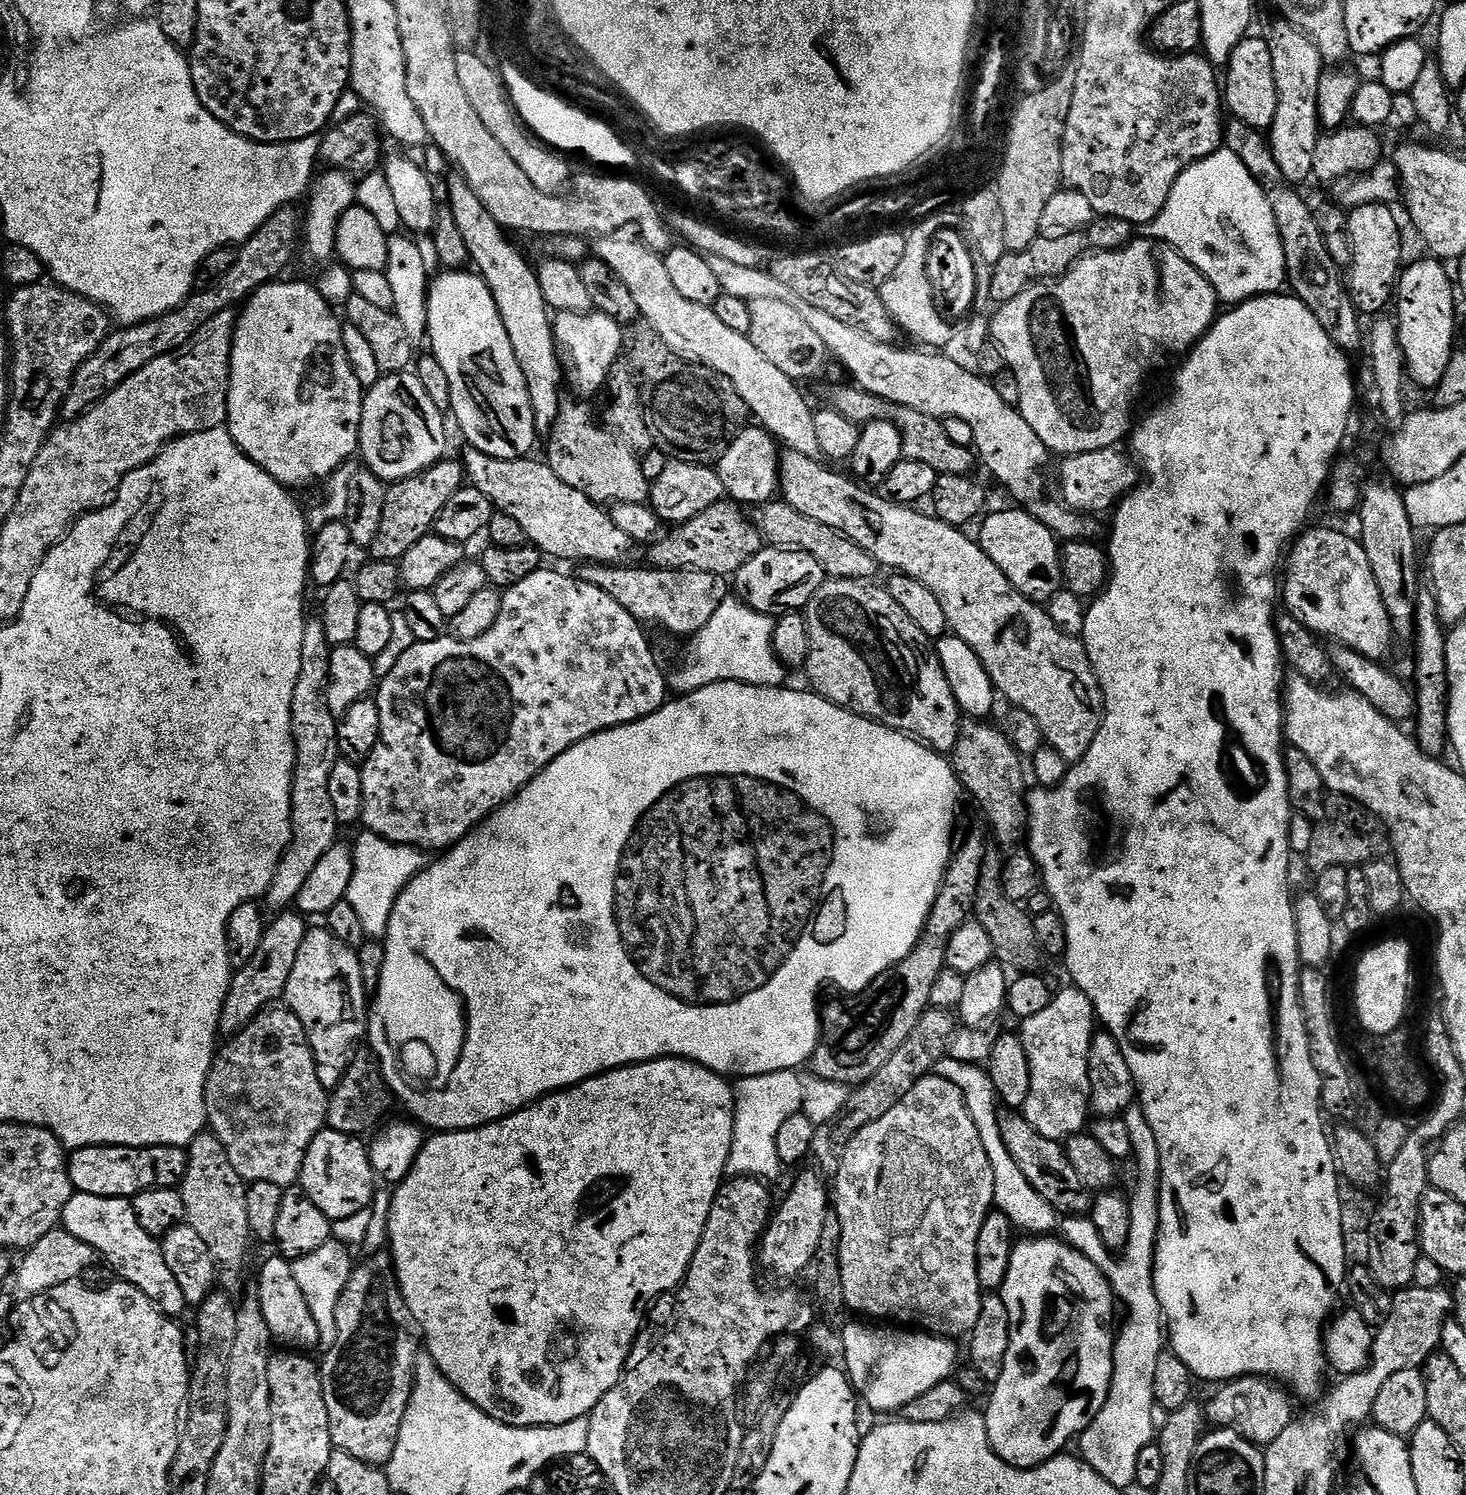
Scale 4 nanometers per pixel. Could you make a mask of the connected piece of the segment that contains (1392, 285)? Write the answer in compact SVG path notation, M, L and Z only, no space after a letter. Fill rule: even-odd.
M1387 204L1358 205L1348 212L1348 235L1352 248L1352 273L1346 283L1352 294L1356 311L1365 317L1375 317L1384 307L1393 303L1398 292L1402 271L1400 259L1404 256L1404 240L1400 237L1400 224L1393 209Z

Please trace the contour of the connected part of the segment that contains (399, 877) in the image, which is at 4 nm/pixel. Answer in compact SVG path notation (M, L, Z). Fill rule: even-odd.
M367 830L361 833L356 844L354 843L356 869L352 880L350 903L354 906L354 910L358 910L358 918L362 918L365 937L380 938L387 933L396 899L412 879L424 871L426 856L421 849L414 848L410 844L395 844Z

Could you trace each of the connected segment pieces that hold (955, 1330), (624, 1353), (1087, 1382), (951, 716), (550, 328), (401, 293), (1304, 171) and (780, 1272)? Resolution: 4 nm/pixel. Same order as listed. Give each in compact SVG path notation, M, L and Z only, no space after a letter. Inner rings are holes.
M935 1074L923 1076L917 1080L913 1088L908 1089L906 1098L890 1114L882 1114L878 1122L870 1122L854 1138L848 1147L848 1155L842 1158L842 1166L834 1177L834 1211L838 1214L842 1226L840 1244L840 1260L842 1287L845 1290L845 1302L849 1309L861 1312L861 1317L871 1318L876 1322L895 1322L900 1326L915 1326L917 1329L932 1333L933 1336L949 1338L967 1337L974 1330L974 1322L978 1322L978 1314L982 1310L984 1296L978 1282L978 1230L982 1230L982 1222L986 1222L989 1212L994 1208L994 1170L990 1166L990 1158L986 1154L986 1146L982 1146L982 1138L978 1134L978 1126L974 1126L974 1118L968 1109L968 1097L946 1078Z
M664 1056L660 1060L648 1060L644 1064L630 1064L627 1068L616 1068L612 1072L603 1072L601 1076L591 1076L589 1080L584 1080L581 1084L574 1085L573 1088L565 1088L563 1092L553 1092L551 1096L543 1096L536 1103L529 1104L527 1108L519 1108L517 1112L512 1112L509 1116L494 1121L493 1124L484 1124L480 1128L468 1128L465 1132L441 1132L429 1135L425 1139L408 1177L402 1183L395 1185L388 1215L388 1244L396 1269L396 1277L402 1290L402 1298L406 1298L406 1306L410 1306L410 1314L426 1341L427 1355L434 1358L438 1370L442 1370L442 1374L446 1374L448 1381L470 1402L474 1402L474 1406L478 1406L483 1412L490 1414L490 1418L515 1428L557 1428L566 1422L574 1422L578 1418L591 1414L594 1406L598 1406L598 1402L602 1402L605 1394L624 1375L626 1365L629 1363L629 1361L627 1362L628 1355L631 1354L632 1347L636 1344L636 1335L639 1334L640 1327L644 1324L644 1311L647 1310L648 1303L658 1299L663 1292L670 1291L669 1293L671 1293L673 1290L679 1289L680 1285L684 1283L684 1275L687 1274L690 1262L694 1258L694 1250L698 1250L698 1242L706 1230L706 1222L710 1218L714 1198L726 1179L728 1155L735 1125L736 1097L733 1085L725 1077L712 1072L706 1066L697 1064L694 1060L681 1060L678 1056Z
M1036 1234L1031 1238L1021 1239L1012 1251L1010 1270L1006 1274L1006 1282L1002 1295L1006 1302L1006 1314L1010 1314L1010 1350L1006 1350L1006 1362L1002 1366L1002 1374L991 1385L990 1395L987 1397L988 1409L983 1409L982 1415L986 1422L986 1430L990 1438L990 1446L1006 1462L1015 1468L1037 1468L1040 1464L1061 1455L1063 1447L1070 1438L1082 1436L1099 1411L1106 1404L1112 1385L1112 1345L1114 1343L1114 1321L1118 1316L1118 1301L1112 1292L1112 1281L1108 1279L1105 1269L1099 1268L1079 1247L1072 1247L1063 1238L1052 1234Z
M825 579L808 603L806 619L810 650L808 657L802 661L802 668L808 671L811 691L840 708L913 737L936 752L951 753L960 737L962 723L954 690L950 690L950 682L946 682L934 641L914 626L914 618L910 618L910 614L906 614L894 598L890 598L887 587L880 585L879 588L876 582L866 580Z
M460 174L454 176L448 184L447 203L462 232L471 263L477 264L475 267L479 275L484 277L488 289L494 294L498 312L506 326L506 332L510 334L514 358L518 358L518 366L522 366L522 374L526 378L526 390L530 394L530 406L534 410L537 437L547 438L552 435L552 428L562 407L560 383L565 383L566 372L562 367L562 356L556 343L554 316L542 294L539 271L508 241L509 233L500 227L494 214L490 214L482 198L478 198L478 194L464 177Z
M375 172L363 177L357 185L357 203L366 207L377 218L382 230L390 237L388 240L388 258L385 272L393 287L395 306L394 311L406 334L414 344L424 342L428 331L428 289L430 287L430 275L428 276L428 264L423 250L406 236L395 236L395 231L401 229L402 222L398 213L398 206L394 201L394 192L390 188L389 180L382 172Z
M1283 18L1277 21L1266 33L1278 90L1278 110L1270 129L1270 143L1274 162L1278 162L1278 170L1282 170L1284 179L1293 186L1301 186L1313 179L1314 146L1322 135L1318 118L1318 82L1326 65L1318 54L1318 46L1314 46L1306 33L1298 31Z
M811 1170L812 1172L804 1172L801 1174L800 1177L797 1178L796 1181L792 1184L792 1189L788 1192L788 1197L785 1198L784 1201L779 1201L778 1207L773 1211L772 1219L768 1221L767 1228L764 1229L763 1237L758 1245L758 1264L761 1269L764 1268L766 1271L769 1272L772 1276L777 1276L780 1280L788 1280L791 1278L791 1276L796 1276L799 1274L800 1271L803 1270L804 1267L811 1265L813 1261L816 1259L816 1251L818 1250L819 1242L821 1241L821 1235L822 1235L822 1226L825 1225L825 1219L830 1211L830 1188L828 1185L828 1188L824 1183L826 1183L825 1177L821 1175L819 1171Z

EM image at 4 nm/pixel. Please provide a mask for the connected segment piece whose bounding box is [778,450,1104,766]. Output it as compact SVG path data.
M785 451L780 458L778 489L784 503L794 506L798 514L806 514L806 518L814 518L814 522L823 522L843 536L849 536L855 544L862 546L862 550L876 559L877 565L884 567L885 564L892 568L888 570L893 573L914 578L917 582L922 582L922 586L929 588L937 596L938 602L942 602L951 635L962 638L962 642L966 642L966 646L970 646L974 654L982 658L982 664L986 666L992 679L993 689L999 695L1001 692L1012 708L1021 708L1026 710L1026 714L1034 714L1038 726L1042 726L1047 747L1058 750L1058 754L1062 754L1068 765L1077 764L1086 750L1090 750L1100 723L1104 721L1104 691L1100 689L1083 639L1058 630L1047 607L1041 606L1037 601L1027 600L1009 582L1006 574L1002 574L1002 570L994 566L979 543L967 536L967 531L937 520L935 515L928 513L927 516L924 512L916 512L920 510L915 507L889 500L887 495L869 490L855 479L847 475L844 477L842 473L827 466L832 467L820 460L806 458L806 454Z

